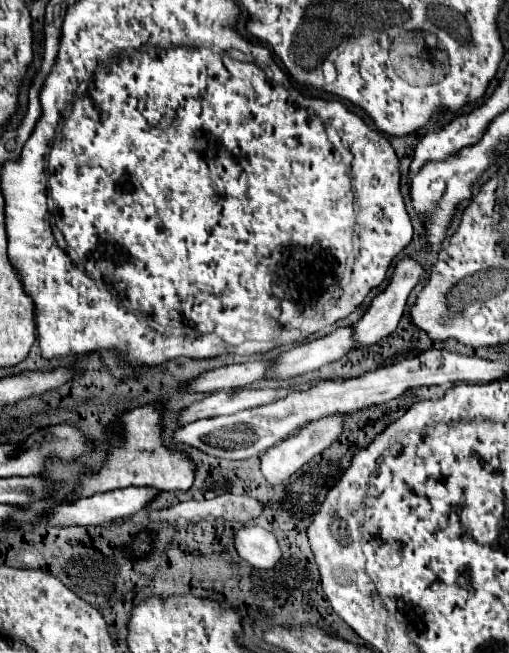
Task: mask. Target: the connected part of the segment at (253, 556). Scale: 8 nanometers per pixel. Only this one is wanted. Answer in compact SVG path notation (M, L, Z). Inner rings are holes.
M257 525L235 531L233 545L237 555L257 569L271 569L281 557L275 537Z

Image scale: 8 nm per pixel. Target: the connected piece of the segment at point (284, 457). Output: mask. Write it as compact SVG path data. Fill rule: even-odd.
M333 413L333 415L325 415L325 417L321 417L321 419L309 421L307 425L303 425L303 427L299 429L299 433L287 437L287 439L281 441L279 445L273 445L271 449L267 449L267 451L261 455L261 475L263 475L271 485L277 485L277 483L287 481L287 479L295 473L295 469L299 471L311 457L315 457L317 453L321 453L323 449L327 449L333 441L337 441L337 437L343 433L345 417L347 417L347 413Z

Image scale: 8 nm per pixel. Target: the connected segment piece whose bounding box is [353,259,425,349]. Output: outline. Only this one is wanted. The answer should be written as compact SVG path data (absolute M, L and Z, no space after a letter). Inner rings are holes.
M403 259L401 263L397 263L389 287L371 301L371 307L367 309L367 313L353 325L355 349L359 349L359 347L371 347L371 345L375 345L377 341L381 341L383 337L391 335L397 329L397 323L399 323L399 319L403 317L403 311L405 311L405 301L407 301L411 289L419 283L419 279L421 279L423 273L425 273L425 269L419 263L415 263L413 259Z

